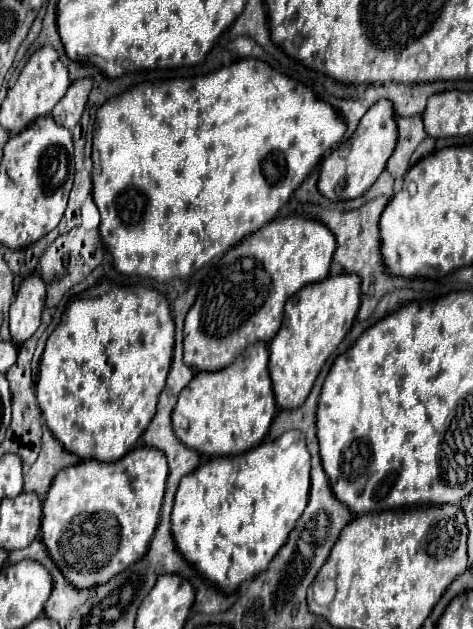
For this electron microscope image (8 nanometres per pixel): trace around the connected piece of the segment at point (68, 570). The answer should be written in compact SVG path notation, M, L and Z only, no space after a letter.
M135 447L129 451L129 455L125 455L125 459L119 459L117 463L101 463L95 459L81 461L55 475L53 487L49 487L49 495L43 501L41 539L59 571L63 571L65 579L75 589L103 585L145 555L159 521L165 483L167 459L163 451L153 447Z

